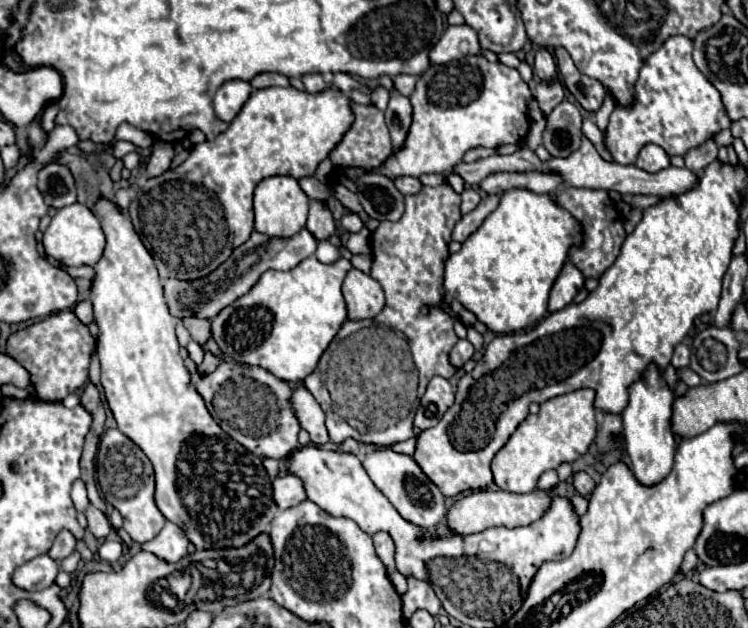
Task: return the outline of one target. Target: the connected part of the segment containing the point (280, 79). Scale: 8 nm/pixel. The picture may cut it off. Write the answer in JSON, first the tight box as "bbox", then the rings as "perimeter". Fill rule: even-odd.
{"bbox":[250,74,288,88],"perimeter":[[[258,74],[256,78],[250,80],[252,88],[270,88],[270,86],[288,86],[288,78],[282,74]]]}

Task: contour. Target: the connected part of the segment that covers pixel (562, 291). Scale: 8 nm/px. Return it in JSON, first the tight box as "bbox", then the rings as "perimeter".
{"bbox":[548,260,584,312],"perimeter":[[[568,260],[564,264],[564,270],[560,270],[560,278],[556,278],[552,290],[550,290],[550,302],[548,302],[548,310],[556,312],[562,310],[566,304],[572,302],[572,298],[576,296],[578,288],[584,286],[584,276],[580,274],[580,270]]]}

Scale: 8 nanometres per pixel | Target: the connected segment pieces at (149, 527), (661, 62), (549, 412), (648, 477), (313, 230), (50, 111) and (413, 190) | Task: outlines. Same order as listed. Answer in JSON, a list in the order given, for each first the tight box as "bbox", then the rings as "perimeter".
[{"bbox":[96,428,166,544],"perimeter":[[[108,428],[100,436],[96,472],[106,502],[110,502],[122,514],[124,530],[130,534],[130,538],[138,544],[152,540],[162,530],[166,518],[160,514],[154,502],[154,470],[144,452],[118,428]]]},{"bbox":[604,36,730,164],"perimeter":[[[672,36],[644,62],[636,82],[634,104],[628,108],[616,106],[610,114],[604,144],[618,164],[634,164],[640,148],[646,144],[658,144],[668,156],[684,156],[720,130],[730,128],[730,124],[720,92],[694,66],[692,40]]]},{"bbox":[492,390,596,492],"perimeter":[[[574,390],[540,404],[538,414],[528,414],[508,442],[498,450],[492,460],[492,476],[500,490],[506,492],[532,492],[542,472],[558,468],[562,462],[574,462],[584,456],[596,438],[596,410],[594,390]]]},{"bbox":[622,364,676,486],"perimeter":[[[654,364],[648,366],[648,370],[644,372],[640,382],[634,382],[630,386],[628,408],[622,412],[624,450],[630,456],[632,472],[636,474],[636,480],[642,486],[654,486],[656,482],[662,482],[674,466],[676,442],[674,442],[674,434],[670,430],[672,402],[674,402],[674,394],[668,390],[664,378],[660,376],[660,372]]]},{"bbox":[306,200,336,240],"perimeter":[[[310,200],[310,214],[308,214],[308,224],[306,230],[318,240],[328,240],[334,232],[336,232],[336,222],[330,214],[330,210],[318,202],[318,200]]]},{"bbox":[41,103,59,132],"perimeter":[[[57,103],[48,104],[41,117],[41,125],[46,132],[50,132],[56,126],[54,118],[59,112],[59,106]]]},{"bbox":[394,176,422,194],"perimeter":[[[400,176],[400,178],[394,178],[394,184],[396,188],[402,192],[402,194],[418,194],[422,190],[422,182],[414,176]]]}]

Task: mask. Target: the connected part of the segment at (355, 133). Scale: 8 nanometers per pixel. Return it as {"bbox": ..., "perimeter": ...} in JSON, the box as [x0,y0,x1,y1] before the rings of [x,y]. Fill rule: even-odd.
{"bbox":[330,102,392,168],"perimeter":[[[350,102],[350,108],[354,114],[354,122],[352,122],[348,134],[344,134],[344,138],[332,148],[330,160],[336,168],[342,168],[342,166],[376,168],[392,154],[392,142],[390,142],[390,134],[388,134],[388,126],[384,122],[384,112],[378,110],[374,104],[362,106],[362,104]]]}

